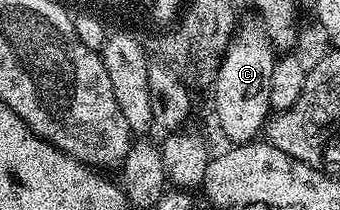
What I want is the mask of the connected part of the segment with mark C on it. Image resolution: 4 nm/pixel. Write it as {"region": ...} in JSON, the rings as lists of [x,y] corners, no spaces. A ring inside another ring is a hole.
{"region":[[[251,19],[237,26],[234,38],[222,57],[222,66],[212,78],[214,85],[214,113],[218,116],[218,125],[230,143],[253,141],[263,132],[264,126],[271,116],[270,92],[272,91],[272,67],[276,60],[276,49],[265,29],[257,20]]]}

